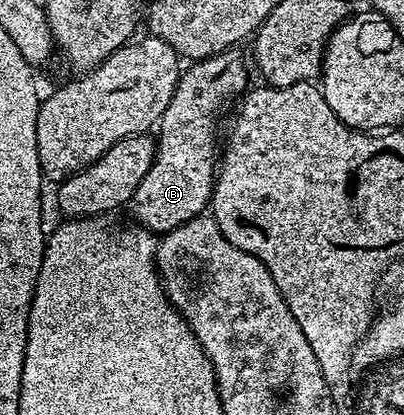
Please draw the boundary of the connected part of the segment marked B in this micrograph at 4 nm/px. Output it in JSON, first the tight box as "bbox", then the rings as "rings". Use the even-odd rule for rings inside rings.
{"bbox":[130,48,249,236],"rings":[[[233,48],[212,58],[202,58],[191,63],[192,66],[181,73],[174,88],[173,99],[158,123],[158,149],[156,159],[150,166],[150,172],[142,176],[142,184],[134,192],[130,211],[137,223],[157,236],[163,236],[169,230],[178,228],[190,220],[201,217],[209,209],[212,189],[216,183],[218,169],[218,142],[216,146],[216,121],[220,113],[231,107],[249,89],[248,74],[244,71],[244,62],[240,59],[239,49]]]}

